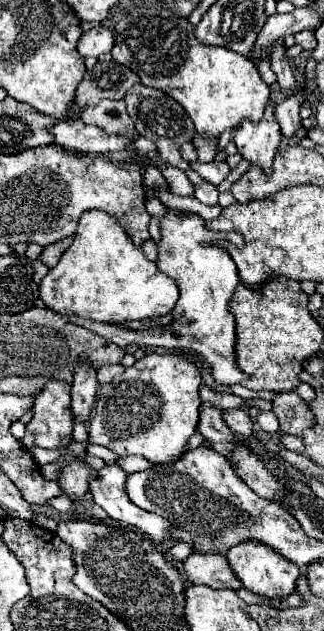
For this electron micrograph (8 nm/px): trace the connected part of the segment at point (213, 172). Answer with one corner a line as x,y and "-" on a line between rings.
212,160
212,162
192,162
190,164
190,168
194,168
206,182
210,182
210,184
214,184
214,186
218,186
226,176
228,176
228,172
230,172
230,166
222,160
222,162
216,162
216,160

